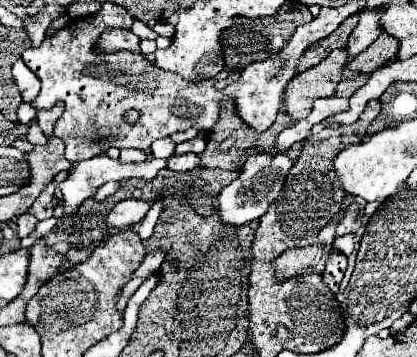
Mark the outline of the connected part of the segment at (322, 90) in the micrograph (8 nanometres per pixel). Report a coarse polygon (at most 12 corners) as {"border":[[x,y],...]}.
{"border":[[345,50],[289,80],[283,104],[293,120],[333,94],[347,64]]}

